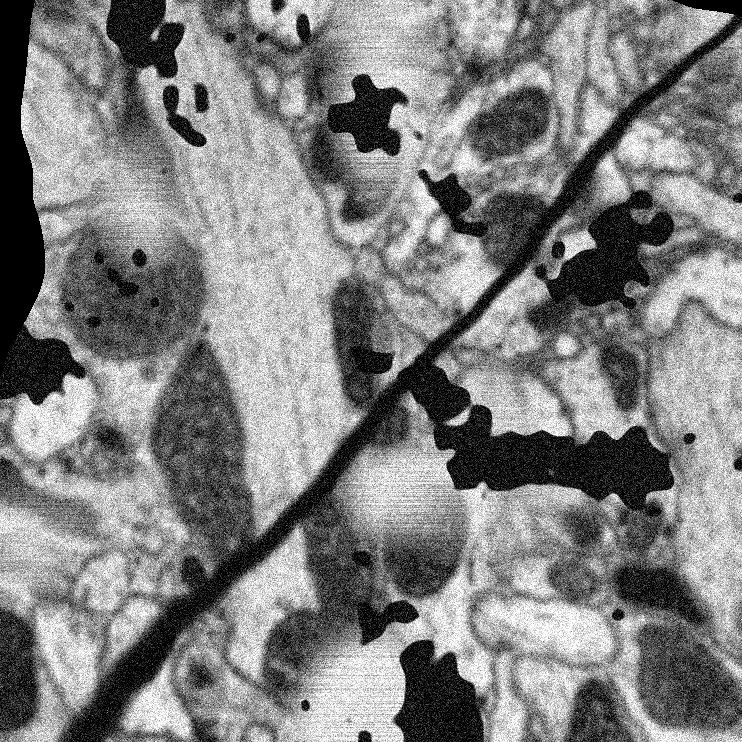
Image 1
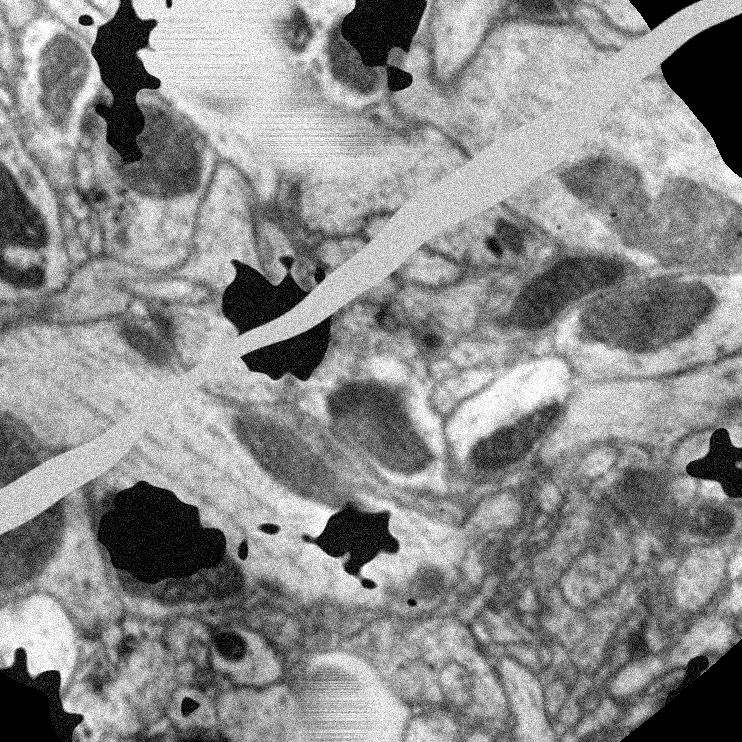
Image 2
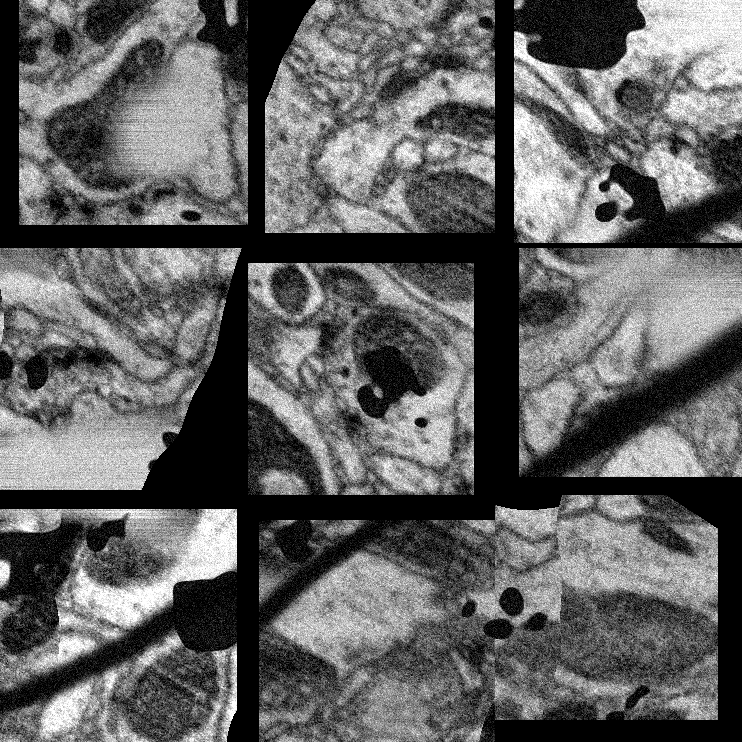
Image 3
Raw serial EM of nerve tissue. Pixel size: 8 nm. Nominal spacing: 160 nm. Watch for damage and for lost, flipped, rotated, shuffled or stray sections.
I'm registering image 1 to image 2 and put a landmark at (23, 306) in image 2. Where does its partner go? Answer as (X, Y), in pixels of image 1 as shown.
(306, 222)

